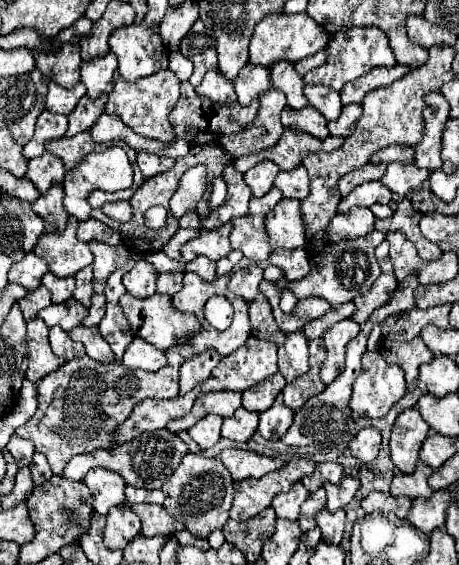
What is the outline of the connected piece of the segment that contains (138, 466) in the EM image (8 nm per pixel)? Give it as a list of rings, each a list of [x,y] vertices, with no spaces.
[[[158,429],[154,433],[144,433],[136,437],[136,441],[130,441],[128,445],[116,445],[110,449],[96,449],[92,453],[76,455],[72,461],[68,461],[66,469],[62,471],[62,477],[72,479],[72,481],[82,481],[88,469],[92,467],[106,467],[110,471],[116,471],[122,475],[122,479],[130,485],[142,487],[142,489],[160,489],[164,481],[176,471],[180,465],[182,457],[188,453],[188,445],[172,431],[168,429]]]

